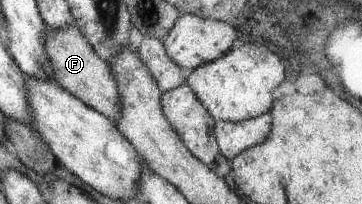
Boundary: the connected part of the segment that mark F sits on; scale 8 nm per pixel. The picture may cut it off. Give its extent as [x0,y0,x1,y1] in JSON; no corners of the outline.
[44,25,120,120]

